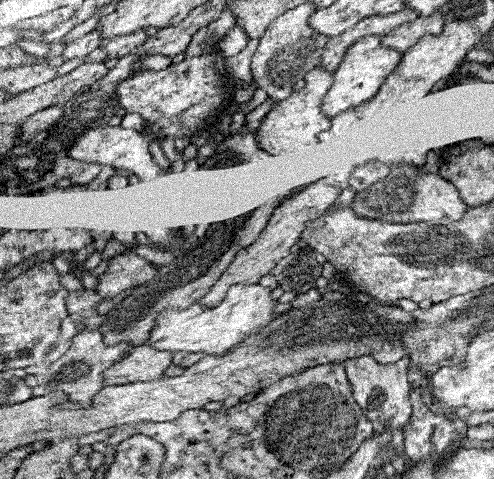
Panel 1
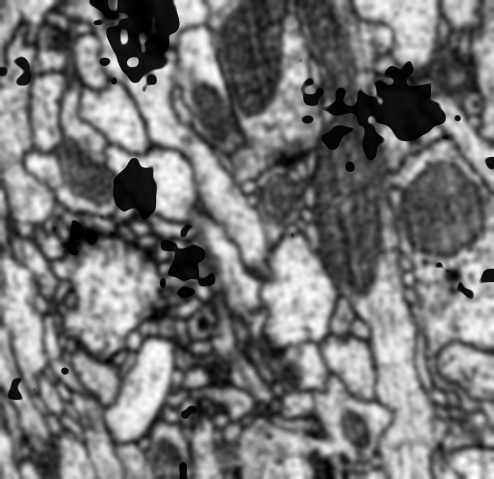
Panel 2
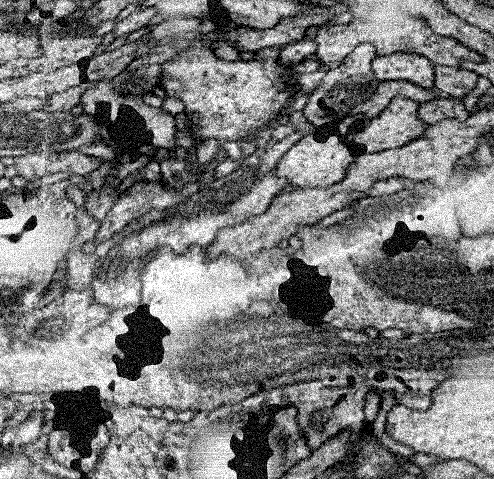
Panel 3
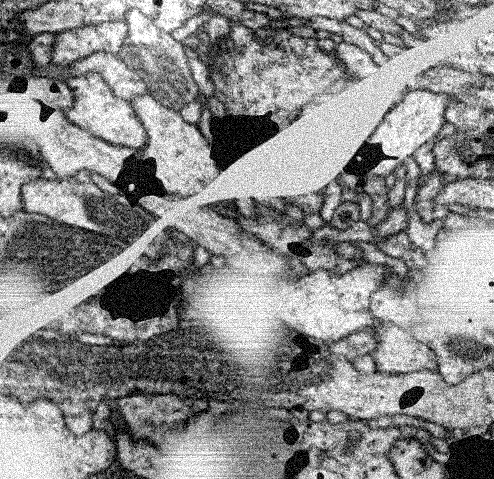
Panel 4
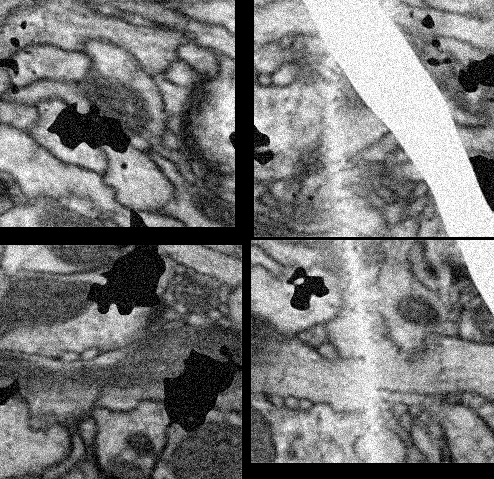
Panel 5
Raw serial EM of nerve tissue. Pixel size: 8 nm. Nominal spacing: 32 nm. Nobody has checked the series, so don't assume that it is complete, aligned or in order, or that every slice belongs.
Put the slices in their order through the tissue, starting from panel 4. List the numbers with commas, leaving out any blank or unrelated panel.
4, 2, 3, 5, 1

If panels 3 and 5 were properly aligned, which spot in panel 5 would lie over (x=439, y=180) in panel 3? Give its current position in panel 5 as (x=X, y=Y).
(x=36, y=196)

